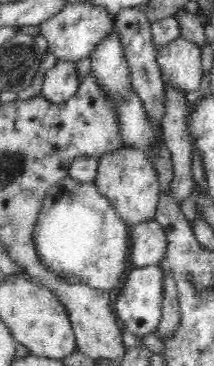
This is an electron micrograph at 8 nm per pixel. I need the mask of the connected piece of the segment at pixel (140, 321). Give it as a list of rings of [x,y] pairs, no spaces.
[[[160,264],[144,268],[134,268],[126,277],[126,283],[116,299],[114,311],[118,319],[122,319],[123,329],[132,333],[137,338],[155,333],[162,317],[162,301],[164,301],[164,290],[162,290],[162,278],[164,268]]]

